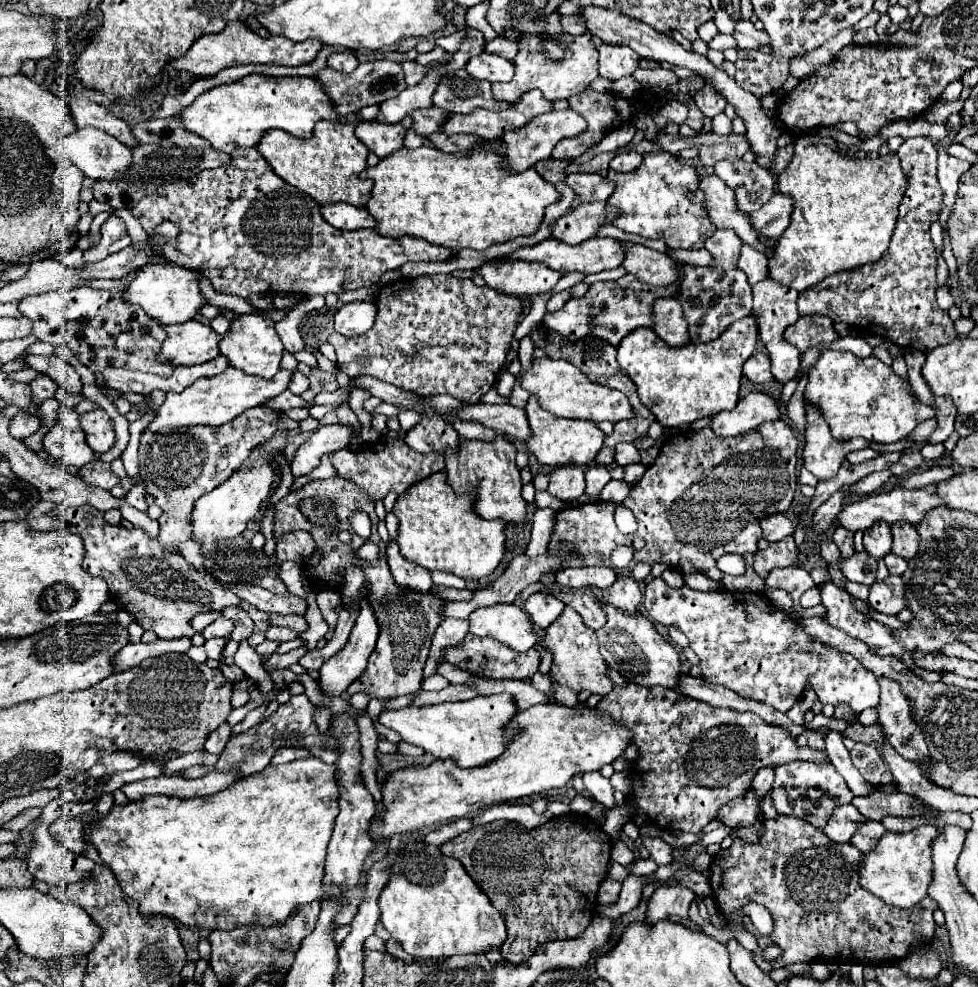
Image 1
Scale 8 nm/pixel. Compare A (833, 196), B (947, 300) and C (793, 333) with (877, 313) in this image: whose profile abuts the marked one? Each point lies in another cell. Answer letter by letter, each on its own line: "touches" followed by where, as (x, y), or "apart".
A: touches (890, 238)
B: touches (936, 301)
C: touches (820, 315)

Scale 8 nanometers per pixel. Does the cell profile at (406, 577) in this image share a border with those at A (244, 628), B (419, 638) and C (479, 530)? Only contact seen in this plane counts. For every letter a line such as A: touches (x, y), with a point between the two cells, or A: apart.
A: apart
B: touches (398, 582)
C: touches (410, 559)

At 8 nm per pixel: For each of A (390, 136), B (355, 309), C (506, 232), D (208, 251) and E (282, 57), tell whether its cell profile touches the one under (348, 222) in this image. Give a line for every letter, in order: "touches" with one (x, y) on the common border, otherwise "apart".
A: apart
B: apart
C: touches (372, 216)
D: touches (337, 227)
E: apart

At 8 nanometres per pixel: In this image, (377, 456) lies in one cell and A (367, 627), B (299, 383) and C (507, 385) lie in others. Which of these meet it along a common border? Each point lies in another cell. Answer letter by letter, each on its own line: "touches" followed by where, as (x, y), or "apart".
A: apart
B: apart
C: apart

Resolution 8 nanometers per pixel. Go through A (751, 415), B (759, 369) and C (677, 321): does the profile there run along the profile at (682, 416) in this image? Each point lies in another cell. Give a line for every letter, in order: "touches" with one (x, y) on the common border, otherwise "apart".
A: touches (728, 410)
B: touches (744, 362)
C: touches (666, 342)

